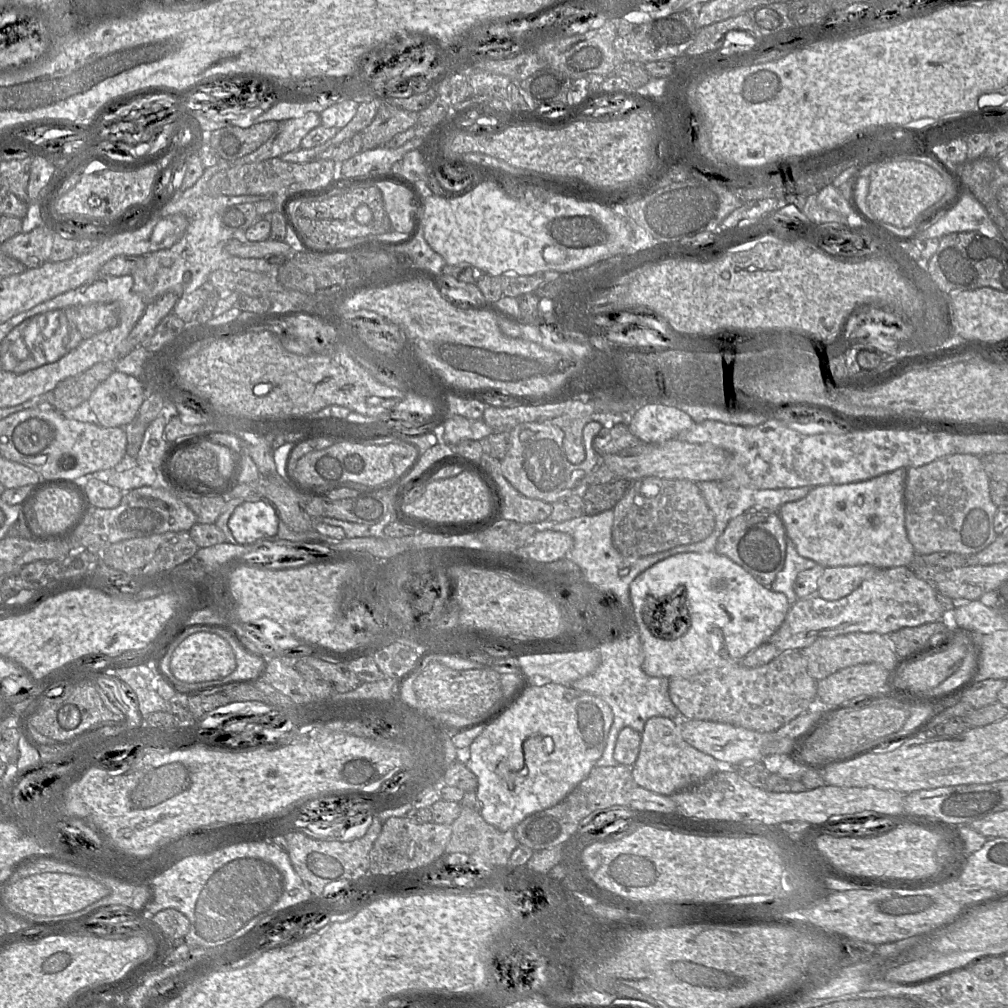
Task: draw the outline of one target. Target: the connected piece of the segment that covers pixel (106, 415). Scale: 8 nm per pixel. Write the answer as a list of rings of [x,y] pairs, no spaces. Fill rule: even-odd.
[[[115,371],[94,390],[88,405],[100,426],[125,427],[137,417],[147,394],[139,379]]]

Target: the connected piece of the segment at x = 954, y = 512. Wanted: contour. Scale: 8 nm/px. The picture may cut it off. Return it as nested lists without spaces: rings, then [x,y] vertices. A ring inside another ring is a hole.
[[[953,453],[941,457],[933,462],[919,467],[907,468],[906,481],[904,488],[904,503],[905,503],[905,528],[909,541],[911,542],[916,554],[931,554],[934,552],[954,552],[962,555],[976,554],[988,545],[990,545],[997,534],[993,528],[994,516],[998,507],[992,502],[989,492],[990,478],[983,469],[980,456],[965,453]]]

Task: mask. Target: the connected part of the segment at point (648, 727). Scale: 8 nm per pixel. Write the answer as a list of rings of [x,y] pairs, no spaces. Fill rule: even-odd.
[[[654,716],[647,720],[641,733],[640,751],[631,766],[637,785],[662,795],[673,795],[699,785],[722,770],[722,764],[688,744],[681,735],[681,721]]]

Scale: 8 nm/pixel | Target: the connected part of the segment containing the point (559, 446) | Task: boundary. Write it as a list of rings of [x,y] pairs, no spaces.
[[[597,421],[588,422],[583,429],[583,444],[585,459],[580,464],[572,464],[564,451],[564,431],[552,424],[538,422],[522,423],[510,430],[508,450],[501,460],[501,470],[504,477],[511,485],[526,497],[540,499],[548,503],[554,503],[560,498],[576,493],[577,486],[586,474],[590,473],[599,462],[599,455],[593,448],[593,439],[601,431],[602,425]]]

